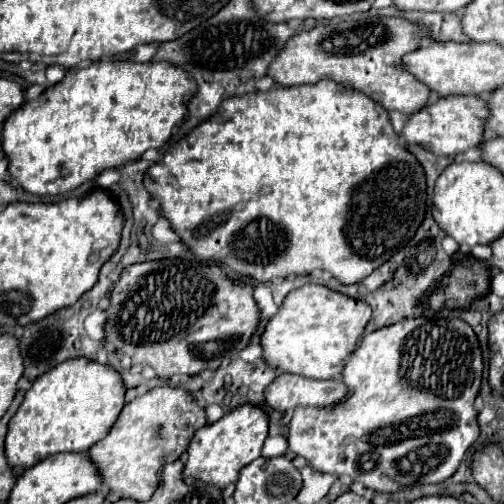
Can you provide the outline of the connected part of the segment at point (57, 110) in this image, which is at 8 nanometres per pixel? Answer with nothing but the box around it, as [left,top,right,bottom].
[2,62,196,194]

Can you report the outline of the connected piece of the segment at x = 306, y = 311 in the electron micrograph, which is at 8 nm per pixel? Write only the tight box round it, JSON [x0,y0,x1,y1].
[262,284,372,380]

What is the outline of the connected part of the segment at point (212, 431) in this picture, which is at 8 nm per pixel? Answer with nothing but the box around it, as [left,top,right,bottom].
[184,404,268,488]

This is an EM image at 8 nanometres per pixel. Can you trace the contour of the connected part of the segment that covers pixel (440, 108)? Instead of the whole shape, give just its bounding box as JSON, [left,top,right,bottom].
[402,96,488,156]

